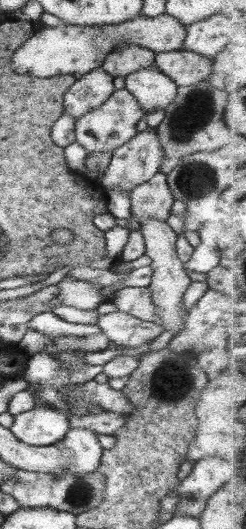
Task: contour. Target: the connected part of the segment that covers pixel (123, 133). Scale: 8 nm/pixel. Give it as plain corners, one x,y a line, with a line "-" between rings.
115,90
100,107
84,114
76,122
75,142
84,147
89,154
98,151
116,150
138,133
137,124
144,116
145,113
141,110
140,104
128,90

